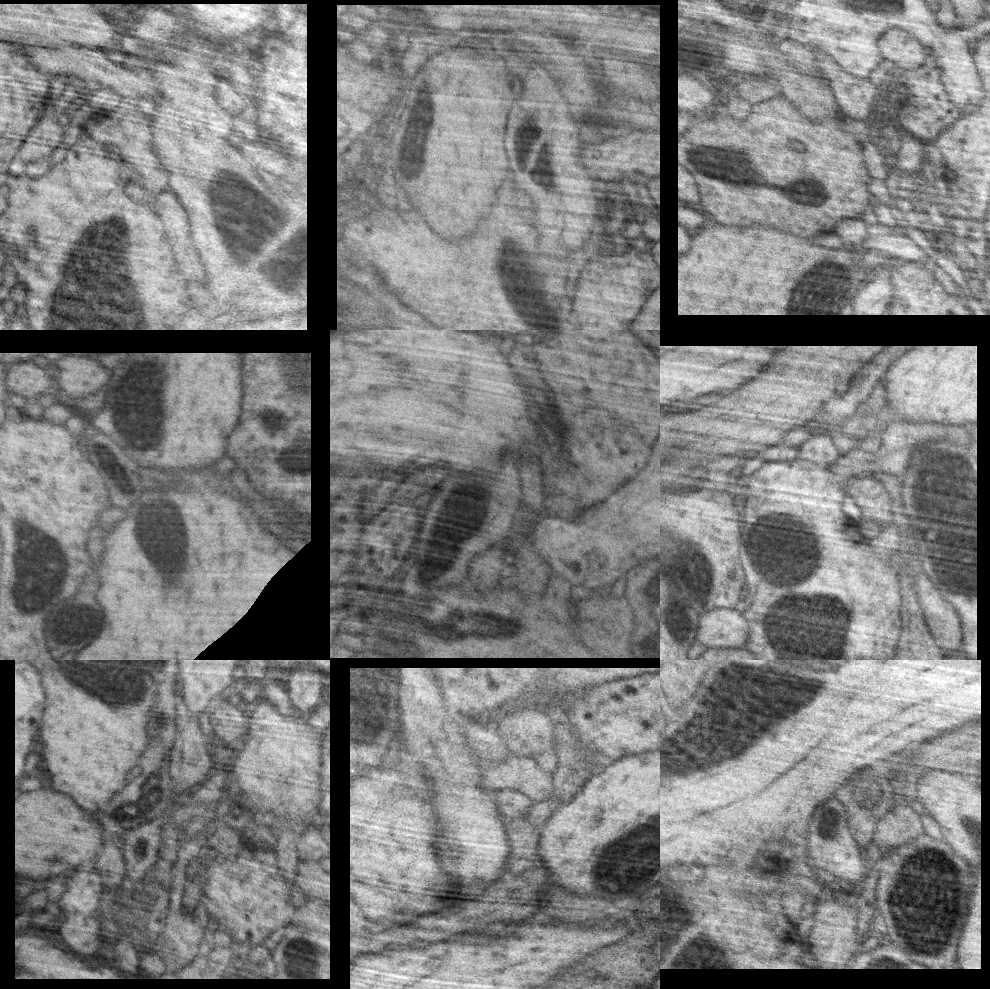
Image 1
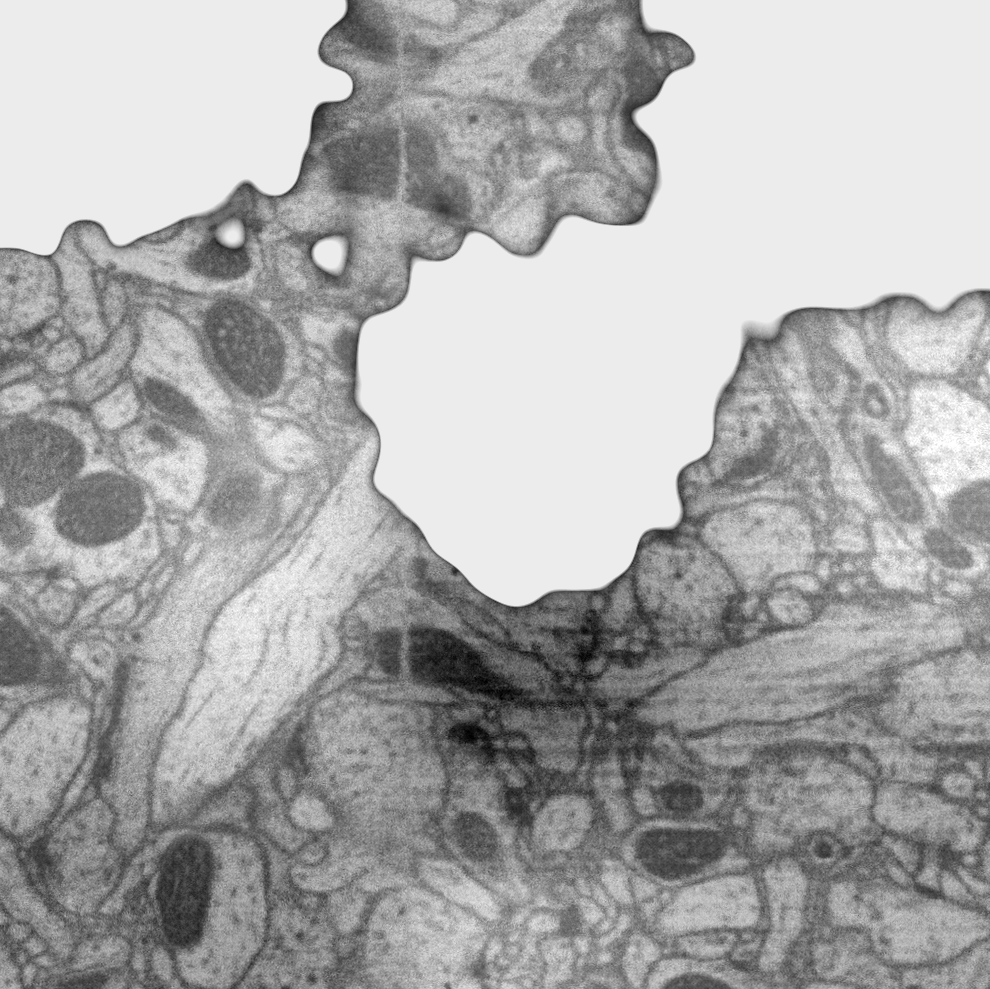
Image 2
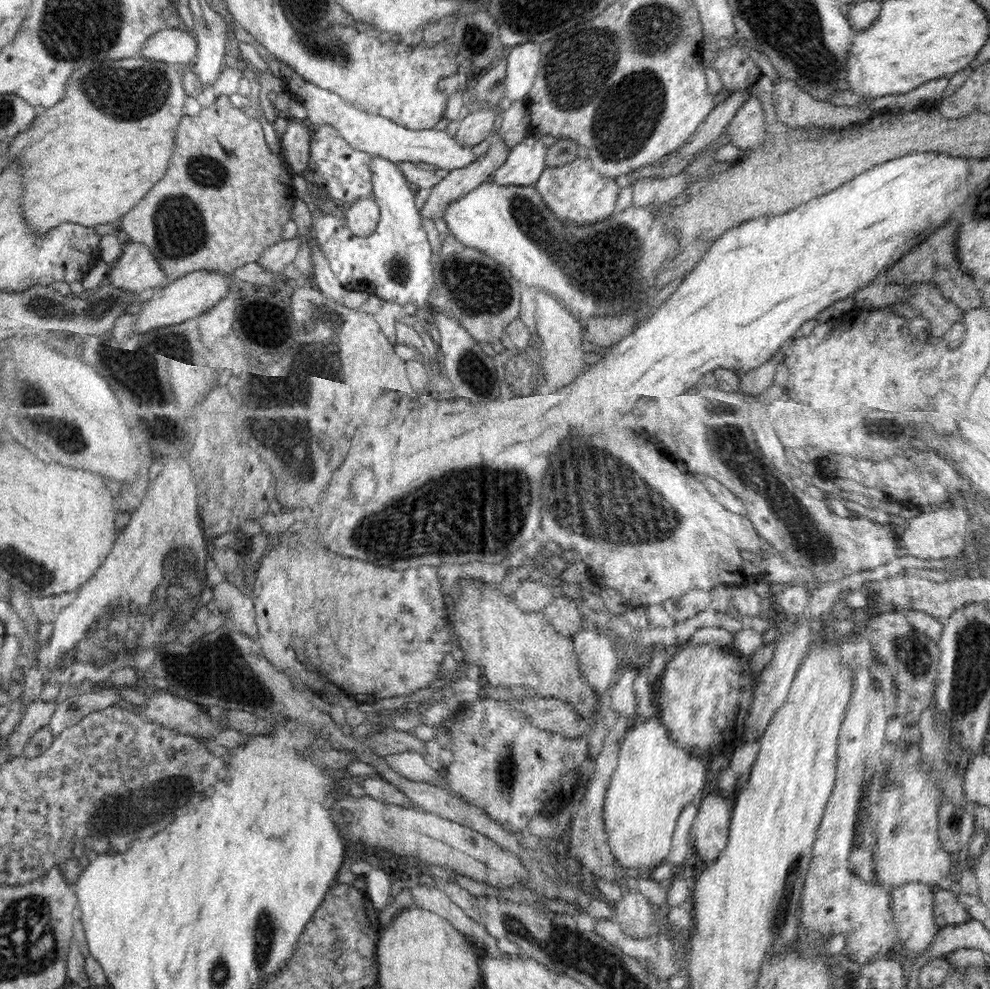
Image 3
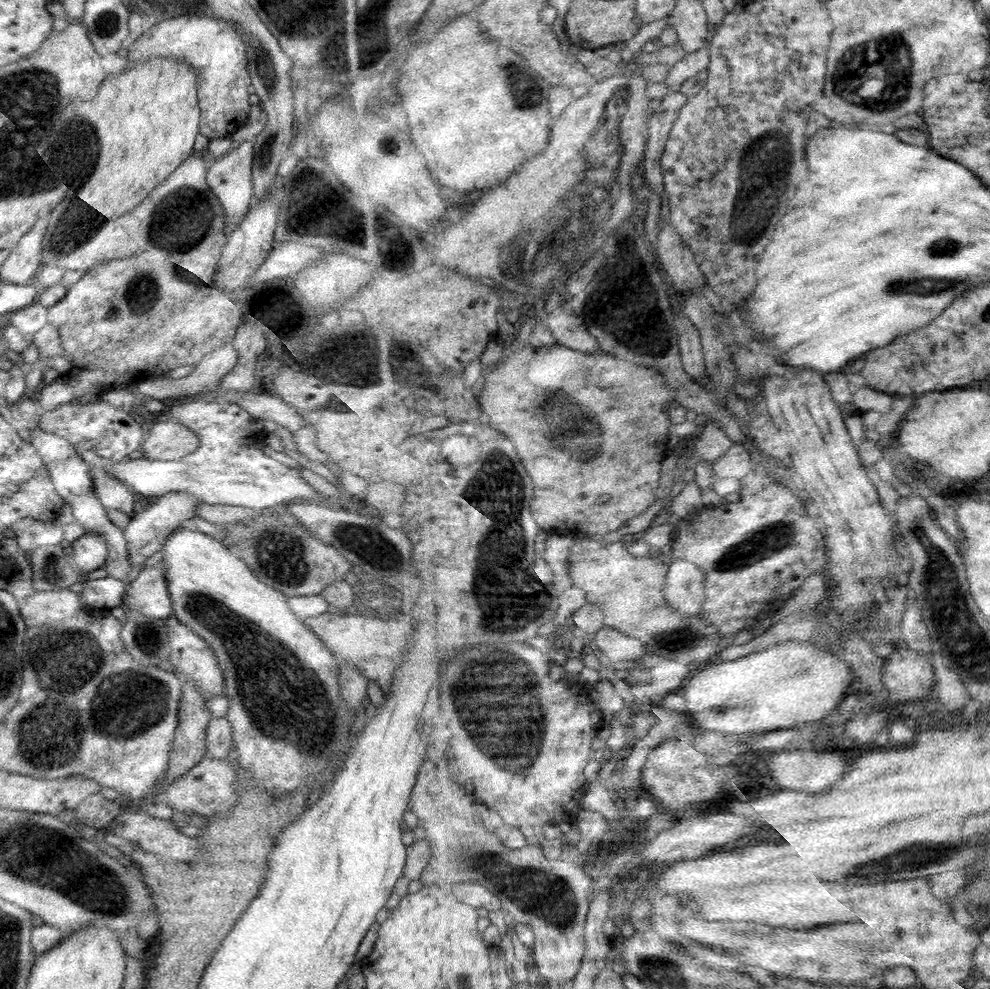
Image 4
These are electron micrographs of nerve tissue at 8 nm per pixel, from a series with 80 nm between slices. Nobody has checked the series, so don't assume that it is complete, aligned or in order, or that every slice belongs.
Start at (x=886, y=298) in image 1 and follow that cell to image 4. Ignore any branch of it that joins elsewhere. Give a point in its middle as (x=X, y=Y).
(x=22, y=264)

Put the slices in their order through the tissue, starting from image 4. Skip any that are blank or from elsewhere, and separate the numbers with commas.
4, 3, 2, 1

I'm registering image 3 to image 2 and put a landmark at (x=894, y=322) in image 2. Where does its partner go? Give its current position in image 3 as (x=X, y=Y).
(x=424, y=911)

